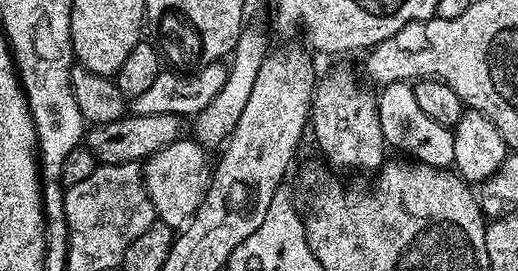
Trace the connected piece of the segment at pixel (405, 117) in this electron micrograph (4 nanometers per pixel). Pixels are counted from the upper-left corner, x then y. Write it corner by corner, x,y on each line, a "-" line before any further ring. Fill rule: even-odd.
410,82
388,83
378,92
379,116
381,117
381,133
383,142
388,148
396,147
404,151
404,156
424,163
430,167
450,168
454,164
453,131
445,125
437,125
433,117
428,117
417,106
415,88

